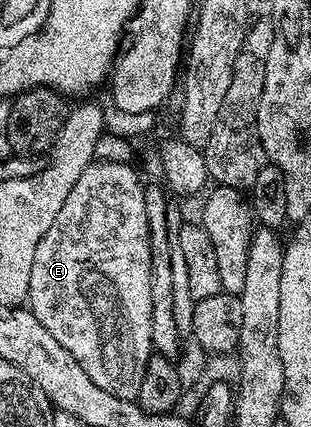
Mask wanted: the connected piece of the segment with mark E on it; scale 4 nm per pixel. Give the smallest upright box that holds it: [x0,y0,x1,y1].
[28,160,155,400]

